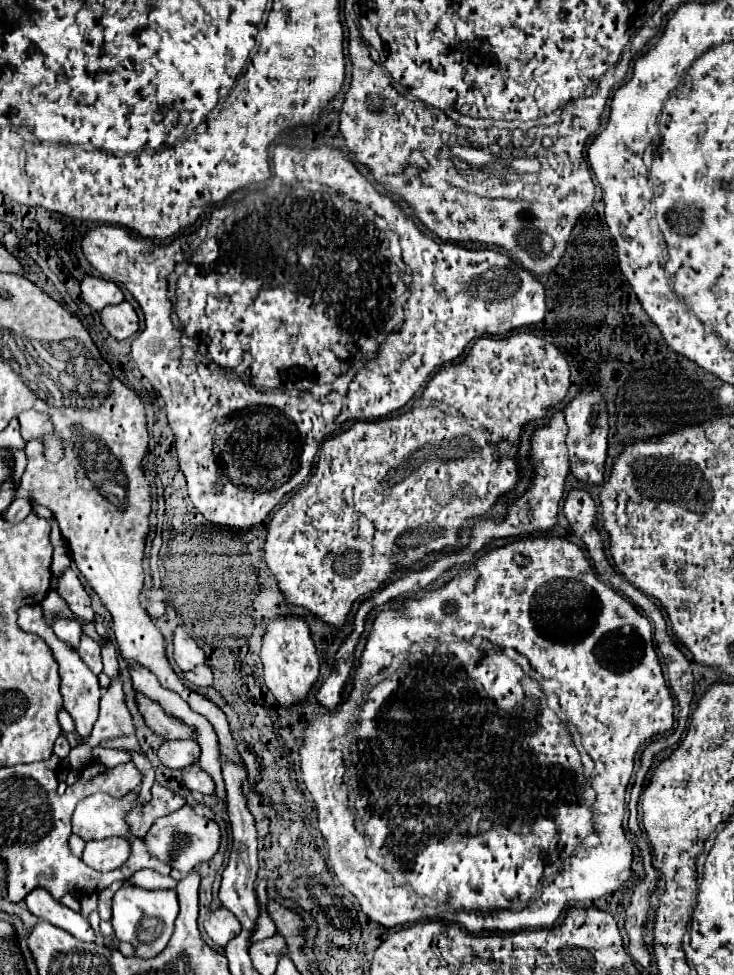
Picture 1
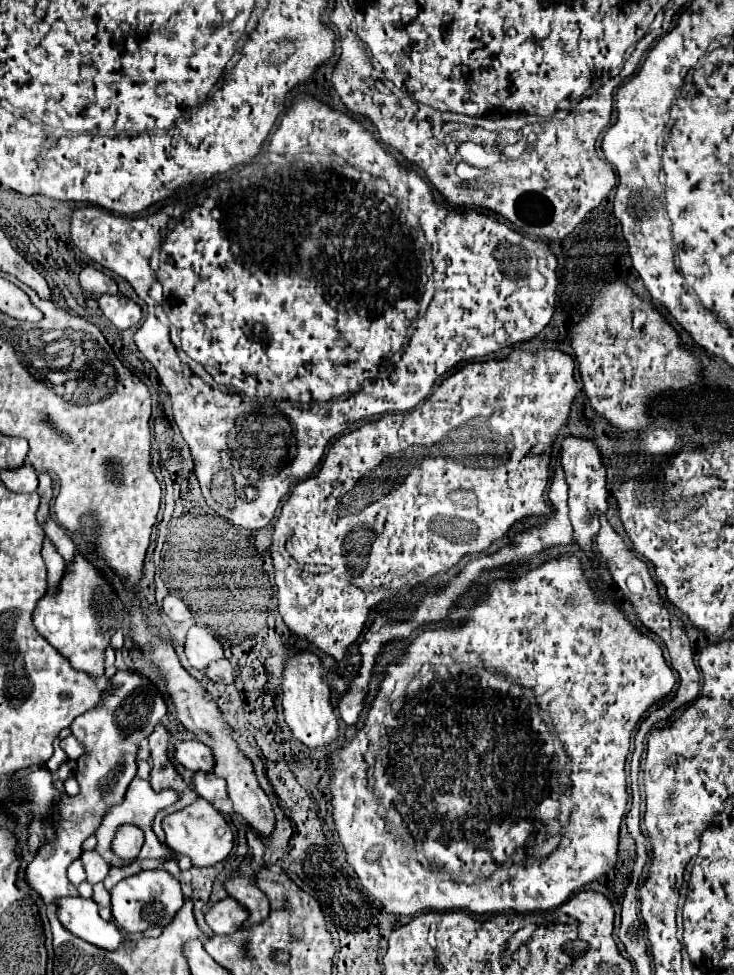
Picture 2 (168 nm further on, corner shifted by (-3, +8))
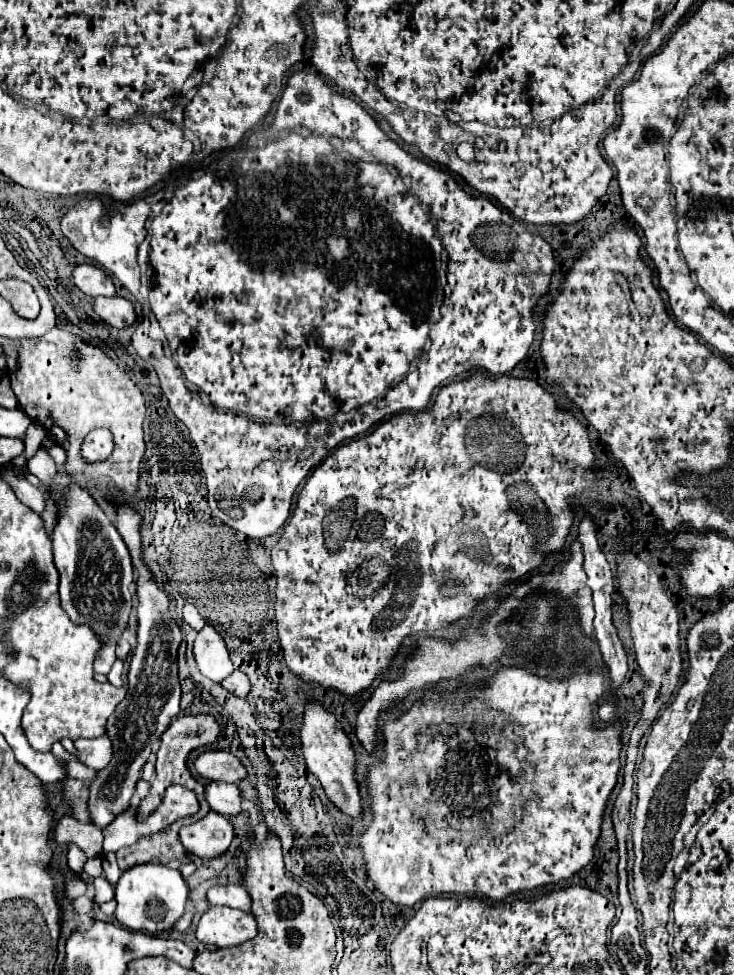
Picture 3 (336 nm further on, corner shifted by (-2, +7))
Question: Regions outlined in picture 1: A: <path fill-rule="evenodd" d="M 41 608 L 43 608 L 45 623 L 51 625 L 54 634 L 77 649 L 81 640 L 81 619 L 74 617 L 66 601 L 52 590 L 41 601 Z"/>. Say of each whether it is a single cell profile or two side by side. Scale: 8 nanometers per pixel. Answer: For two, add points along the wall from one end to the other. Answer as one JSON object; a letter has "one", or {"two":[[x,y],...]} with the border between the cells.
{"A":{"two":[[80,623],[76,619],[57,614],[51,624]]}}

